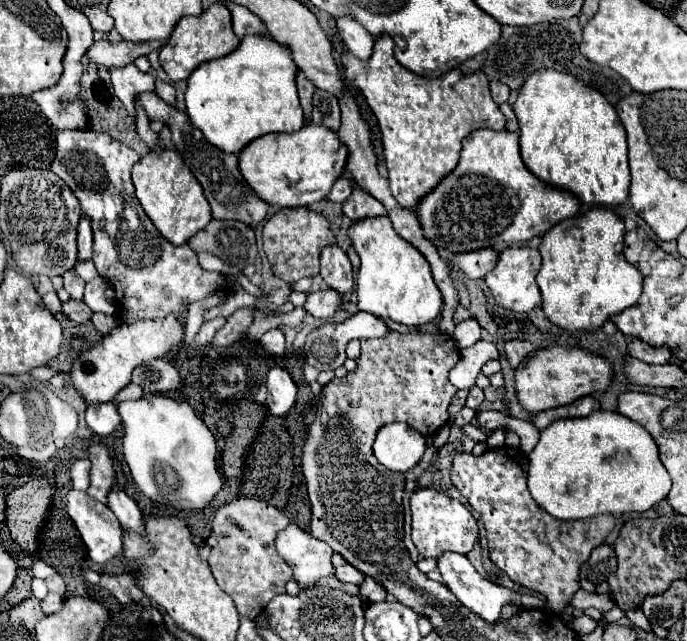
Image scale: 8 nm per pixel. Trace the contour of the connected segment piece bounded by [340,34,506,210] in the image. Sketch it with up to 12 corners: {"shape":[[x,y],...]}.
{"shape":[[388,34],[342,52],[378,118],[404,208],[460,158],[476,128],[504,130],[482,70],[408,72]]}

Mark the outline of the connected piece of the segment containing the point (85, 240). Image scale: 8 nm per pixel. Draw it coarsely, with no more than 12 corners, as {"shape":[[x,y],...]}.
{"shape":[[82,216],[78,224],[78,260],[92,254],[90,218]]}

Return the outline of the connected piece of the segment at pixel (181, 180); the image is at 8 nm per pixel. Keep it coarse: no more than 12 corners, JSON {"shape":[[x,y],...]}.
{"shape":[[176,150],[132,168],[158,232],[186,244],[212,220],[200,182]]}

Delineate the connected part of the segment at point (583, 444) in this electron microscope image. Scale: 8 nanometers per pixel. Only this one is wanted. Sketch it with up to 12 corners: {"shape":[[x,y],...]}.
{"shape":[[618,412],[564,418],[528,454],[558,520],[646,512],[670,492]]}

